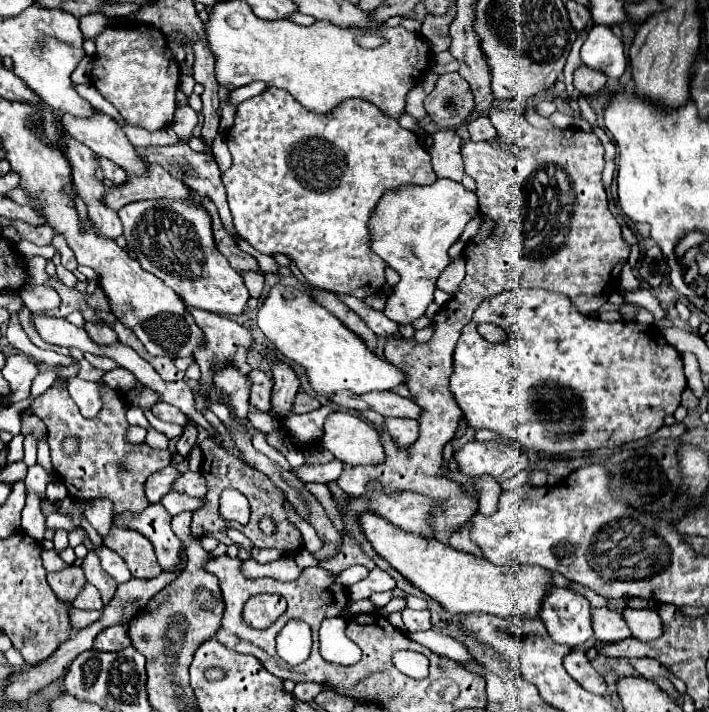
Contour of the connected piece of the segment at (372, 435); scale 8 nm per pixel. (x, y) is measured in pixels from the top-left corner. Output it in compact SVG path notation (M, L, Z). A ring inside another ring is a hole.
M333 412L325 420L321 446L345 464L381 464L385 452L381 432L349 412Z

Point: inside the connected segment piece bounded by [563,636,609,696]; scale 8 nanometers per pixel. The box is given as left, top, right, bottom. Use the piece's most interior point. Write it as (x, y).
(577, 664)

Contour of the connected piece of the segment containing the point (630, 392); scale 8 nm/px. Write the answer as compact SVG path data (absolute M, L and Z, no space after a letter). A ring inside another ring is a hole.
M517 288L511 292L501 292L499 296L493 296L485 302L479 304L479 308L475 310L471 322L463 328L459 342L455 346L453 352L453 374L451 374L451 390L455 394L455 400L459 404L459 408L463 410L463 416L467 420L467 424L475 430L479 428L489 428L495 430L499 436L509 438L513 442L517 442L521 448L527 450L535 450L541 454L553 454L553 456L569 456L573 452L589 452L595 448L617 448L625 442L635 442L641 438L647 438L651 434L655 434L661 426L665 416L671 416L677 406L681 404L681 392L685 390L687 380L683 374L683 360L681 354L663 338L663 332L655 326L645 326L639 322L601 322L599 318L591 318L591 316L583 316L569 298L565 298L563 294L557 292L547 292L541 288ZM481 322L493 322L499 324L505 332L507 332L507 340L501 344L491 344L487 342L479 332L477 326Z

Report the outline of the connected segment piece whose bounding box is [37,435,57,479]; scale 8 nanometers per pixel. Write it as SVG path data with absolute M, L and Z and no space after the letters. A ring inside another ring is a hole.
M47 435L38 441L37 446L37 463L41 464L48 472L50 472L54 479L57 478L54 469L51 466L50 448L47 442Z

